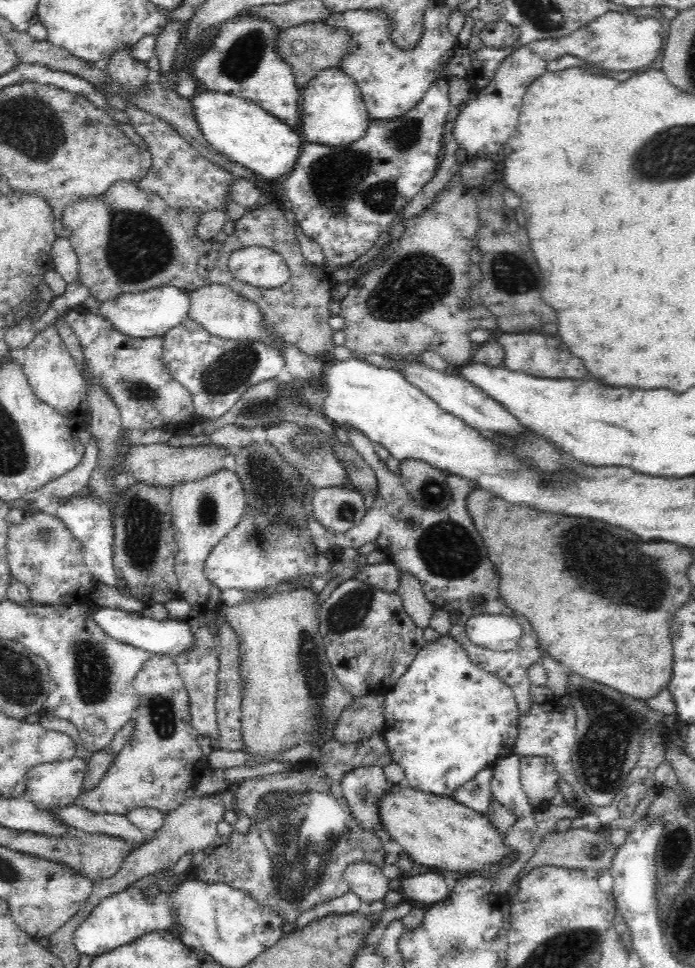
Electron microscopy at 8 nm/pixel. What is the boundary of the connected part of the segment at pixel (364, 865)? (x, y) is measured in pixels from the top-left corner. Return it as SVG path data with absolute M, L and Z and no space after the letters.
M371 862L348 863L344 868L343 877L349 884L349 890L355 892L364 905L383 899L388 892L388 878L384 877L380 866Z

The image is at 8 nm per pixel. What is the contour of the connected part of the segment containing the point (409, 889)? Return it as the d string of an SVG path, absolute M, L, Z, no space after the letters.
M432 872L418 873L416 876L402 878L398 889L403 896L412 900L424 902L428 906L440 902L444 896L448 896L448 886L438 874Z

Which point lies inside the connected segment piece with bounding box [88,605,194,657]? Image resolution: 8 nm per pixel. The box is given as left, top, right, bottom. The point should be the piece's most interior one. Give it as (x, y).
(165, 636)

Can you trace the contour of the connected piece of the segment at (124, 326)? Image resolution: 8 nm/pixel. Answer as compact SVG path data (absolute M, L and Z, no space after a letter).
M172 283L145 292L122 293L104 301L100 306L101 316L114 324L116 331L138 339L163 338L166 332L182 324L182 320L188 319L189 312L190 293L184 288L175 287Z

